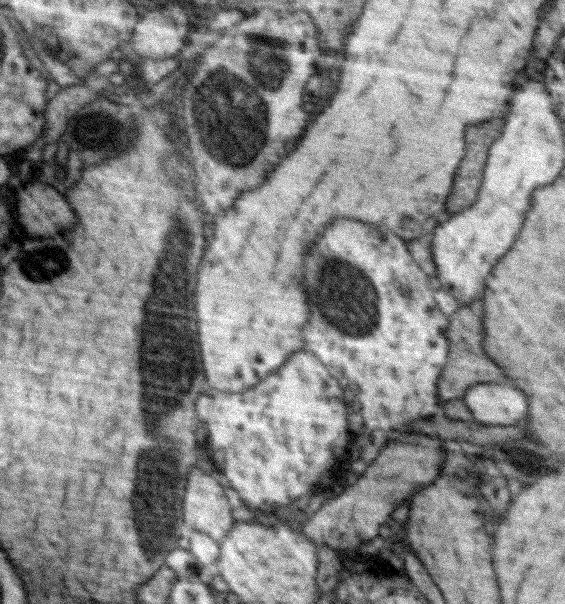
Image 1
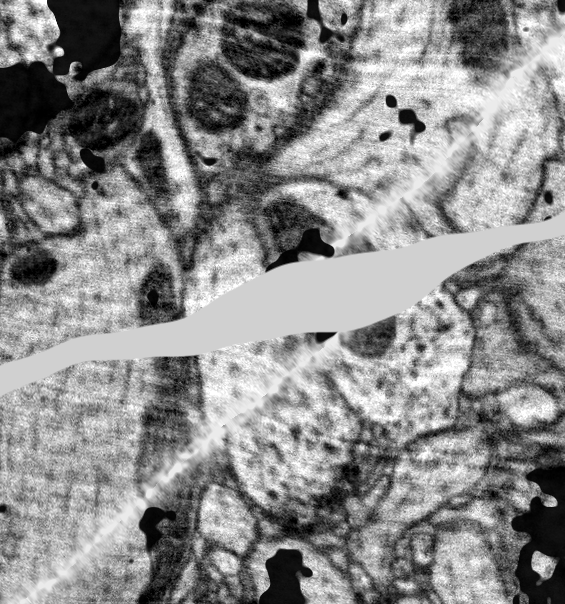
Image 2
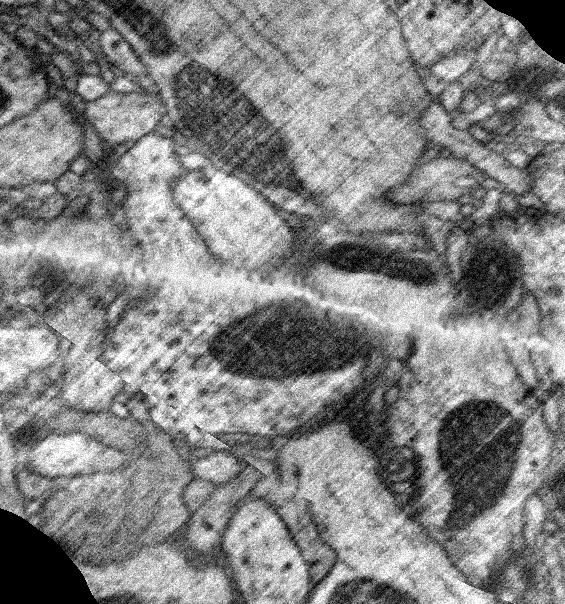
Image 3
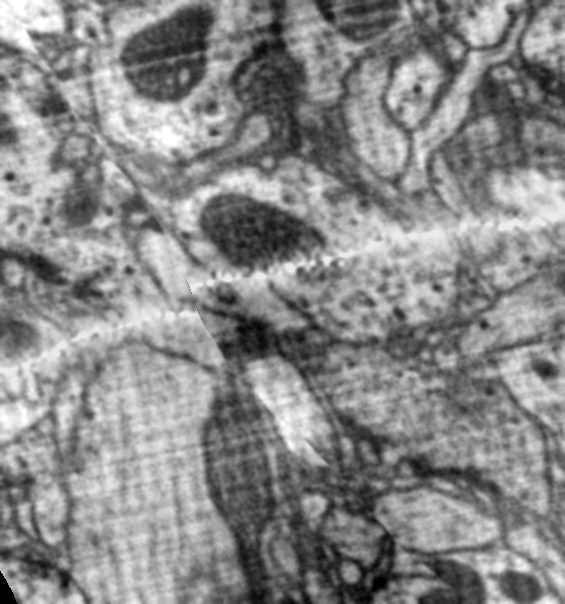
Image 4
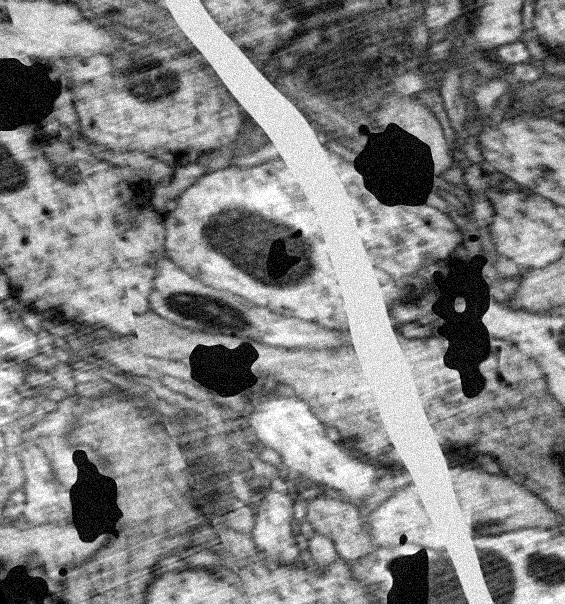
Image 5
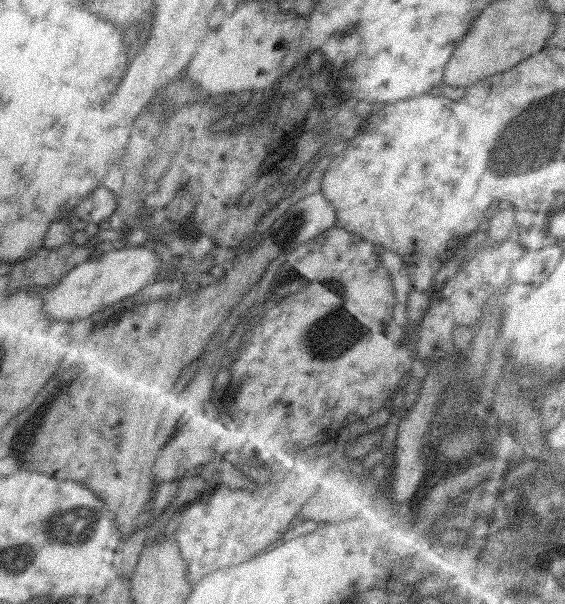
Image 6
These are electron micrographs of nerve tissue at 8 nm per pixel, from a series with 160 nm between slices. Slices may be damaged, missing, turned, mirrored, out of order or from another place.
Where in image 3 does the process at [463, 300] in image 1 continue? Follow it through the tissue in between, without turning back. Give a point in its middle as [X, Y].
[272, 574]

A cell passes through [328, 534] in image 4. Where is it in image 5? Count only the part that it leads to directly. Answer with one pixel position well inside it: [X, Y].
[340, 520]

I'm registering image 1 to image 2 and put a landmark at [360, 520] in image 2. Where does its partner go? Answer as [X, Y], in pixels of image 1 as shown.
[343, 497]

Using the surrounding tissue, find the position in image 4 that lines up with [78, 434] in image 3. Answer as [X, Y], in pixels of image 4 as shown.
[541, 294]

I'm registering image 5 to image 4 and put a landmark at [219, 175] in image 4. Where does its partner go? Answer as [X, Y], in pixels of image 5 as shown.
[215, 184]

